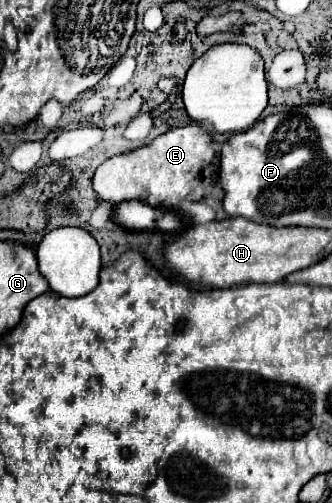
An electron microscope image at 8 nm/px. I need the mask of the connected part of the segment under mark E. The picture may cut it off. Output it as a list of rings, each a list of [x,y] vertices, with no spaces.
[[[192,123],[180,129],[170,129],[140,149],[106,159],[96,169],[92,183],[100,199],[112,201],[116,205],[138,199],[144,203],[148,201],[152,207],[160,207],[164,201],[176,207],[182,201],[200,201],[204,197],[216,173],[216,161],[218,151],[212,145],[210,131]]]

